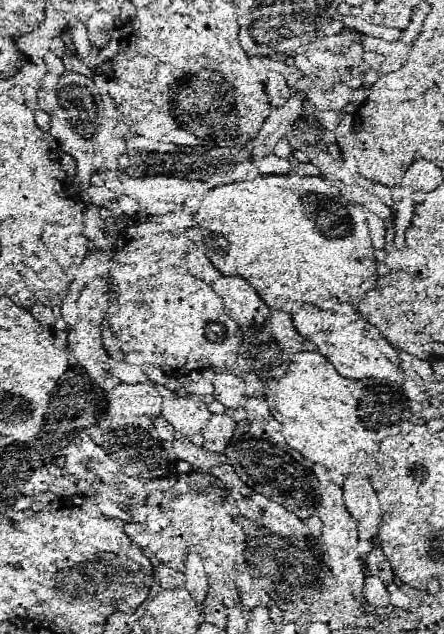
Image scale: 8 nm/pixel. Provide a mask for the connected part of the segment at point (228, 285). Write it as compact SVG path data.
M220 275L212 289L222 297L224 311L236 323L262 323L270 317L270 307L260 299L258 291L250 287L242 277L236 275Z

